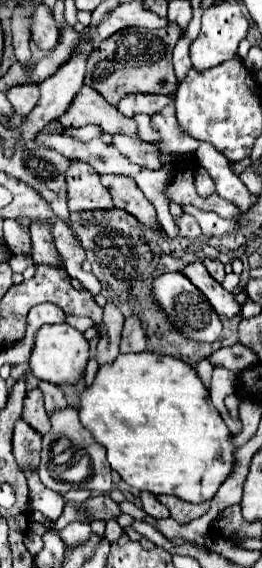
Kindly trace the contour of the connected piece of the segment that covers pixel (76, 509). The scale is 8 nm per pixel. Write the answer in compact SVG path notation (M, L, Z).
M99 494L93 498L87 498L83 502L75 502L69 500L65 504L65 510L61 514L61 518L55 522L53 532L61 532L69 522L87 522L91 524L93 520L111 520L117 518L121 514L119 506L107 496L107 494Z

